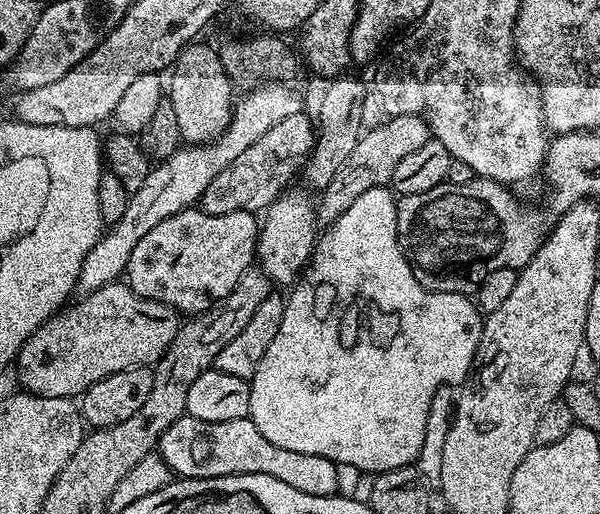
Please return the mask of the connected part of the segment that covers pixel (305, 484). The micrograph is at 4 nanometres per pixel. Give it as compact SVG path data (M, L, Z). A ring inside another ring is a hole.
M187 415L177 419L162 435L158 452L164 462L172 468L177 478L185 477L225 477L231 473L245 473L246 475L270 475L279 479L290 487L298 487L298 491L306 491L306 495L333 496L340 485L340 473L336 462L326 459L322 455L302 455L302 451L286 451L286 447L278 447L270 443L262 431L248 417L230 419L226 423L206 423Z

